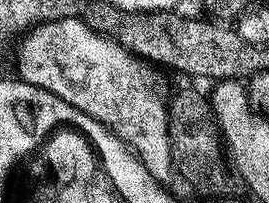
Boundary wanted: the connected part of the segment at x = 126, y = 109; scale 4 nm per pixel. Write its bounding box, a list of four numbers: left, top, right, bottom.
[17,17,176,186]

